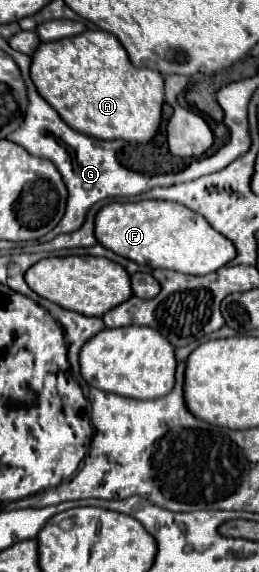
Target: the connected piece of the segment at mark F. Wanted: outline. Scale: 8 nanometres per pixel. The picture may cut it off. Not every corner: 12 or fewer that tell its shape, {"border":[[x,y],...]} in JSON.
{"border":[[174,201],[98,211],[102,247],[150,269],[206,275],[230,239]]}

